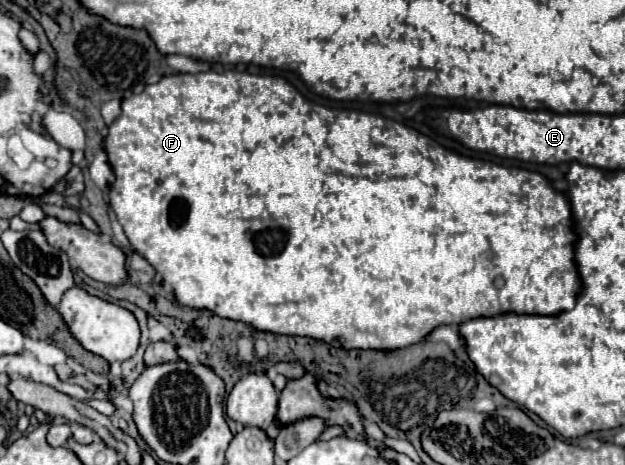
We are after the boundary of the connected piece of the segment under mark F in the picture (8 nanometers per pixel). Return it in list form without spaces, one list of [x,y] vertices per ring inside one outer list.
[[[210,69],[209,72],[199,72],[199,74],[171,74],[171,76],[163,76],[157,84],[149,84],[141,94],[133,94],[127,100],[121,100],[121,114],[117,116],[117,120],[113,124],[107,126],[107,136],[105,136],[105,152],[107,152],[107,160],[109,166],[115,174],[115,182],[109,184],[109,208],[115,212],[117,222],[123,226],[131,248],[145,258],[153,270],[157,272],[157,276],[161,276],[161,284],[169,284],[173,294],[175,294],[175,302],[183,304],[183,306],[191,306],[191,308],[205,308],[215,312],[221,318],[229,318],[229,320],[241,320],[249,326],[253,326],[255,330],[261,332],[273,332],[273,334],[291,334],[291,336],[309,336],[315,340],[323,340],[331,346],[341,346],[341,348],[373,348],[373,350],[397,350],[397,348],[405,348],[409,344],[417,344],[417,340],[423,340],[433,328],[437,328],[437,324],[461,324],[465,320],[471,318],[479,318],[479,316],[497,316],[501,312],[515,312],[515,314],[559,314],[563,310],[569,310],[575,300],[577,294],[581,290],[581,282],[579,282],[579,274],[577,274],[577,266],[573,262],[573,244],[577,240],[575,232],[573,232],[573,220],[571,220],[571,208],[567,198],[561,192],[555,192],[547,180],[537,174],[537,172],[529,172],[529,170],[521,170],[521,168],[505,168],[487,160],[475,160],[475,158],[467,158],[467,156],[459,156],[443,146],[439,146],[437,142],[433,142],[431,138],[419,134],[413,128],[407,128],[399,122],[386,118],[377,114],[369,114],[365,112],[357,112],[357,110],[331,110],[319,104],[313,104],[309,100],[305,100],[285,78],[279,76],[263,76],[263,74],[249,74],[246,71],[225,70],[224,72],[216,72]]]

